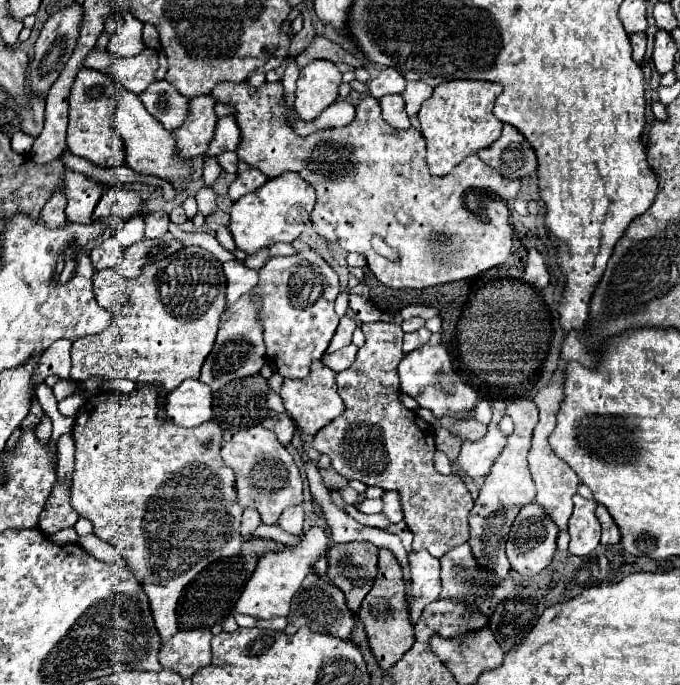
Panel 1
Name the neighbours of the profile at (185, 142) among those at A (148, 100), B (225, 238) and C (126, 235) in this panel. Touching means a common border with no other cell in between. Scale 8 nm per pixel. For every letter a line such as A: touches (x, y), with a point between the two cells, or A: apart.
A: touches (186, 117)
B: apart
C: apart

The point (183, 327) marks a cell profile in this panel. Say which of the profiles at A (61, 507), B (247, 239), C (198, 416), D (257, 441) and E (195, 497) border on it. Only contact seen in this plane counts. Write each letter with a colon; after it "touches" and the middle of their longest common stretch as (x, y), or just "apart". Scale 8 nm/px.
A: apart
B: apart
C: touches (181, 383)
D: apart
E: touches (154, 384)

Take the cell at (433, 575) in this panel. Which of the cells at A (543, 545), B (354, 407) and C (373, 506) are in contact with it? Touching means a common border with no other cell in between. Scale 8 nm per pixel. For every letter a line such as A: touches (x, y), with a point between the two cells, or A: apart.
A: apart
B: touches (427, 551)
C: apart

